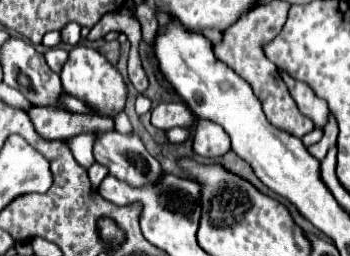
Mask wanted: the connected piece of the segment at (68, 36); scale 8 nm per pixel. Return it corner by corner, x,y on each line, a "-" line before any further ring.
69,22
61,28
61,42
65,44
79,44
81,40
81,26
77,22

